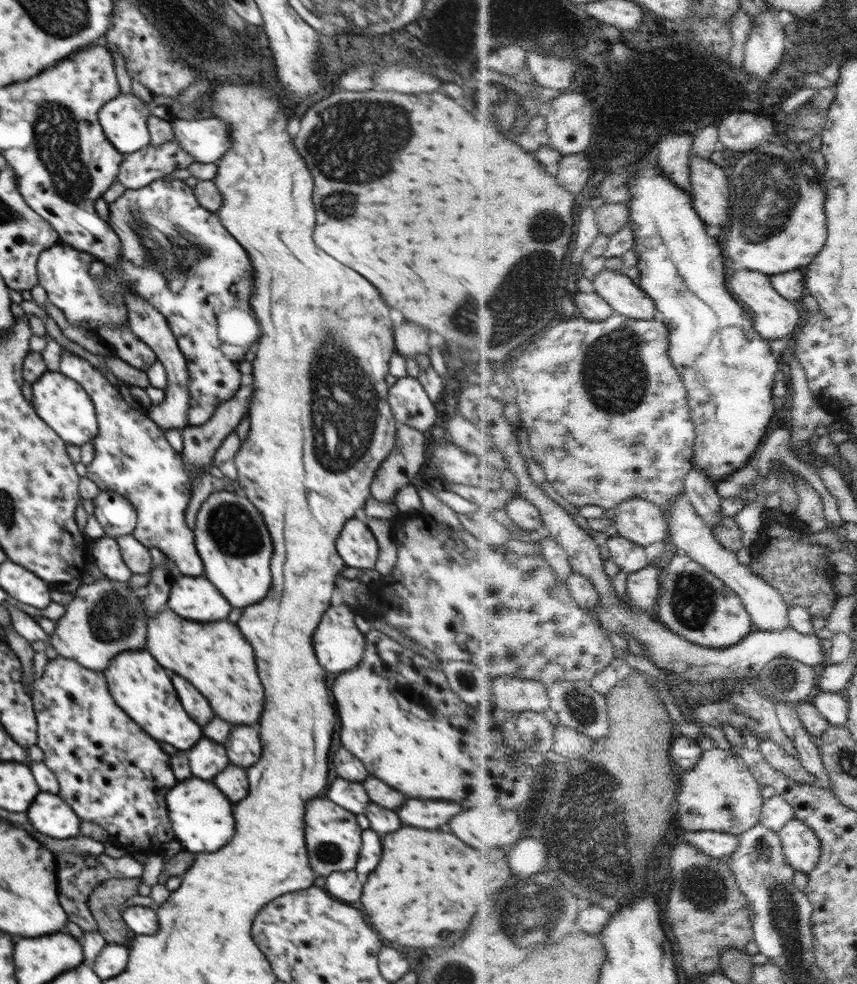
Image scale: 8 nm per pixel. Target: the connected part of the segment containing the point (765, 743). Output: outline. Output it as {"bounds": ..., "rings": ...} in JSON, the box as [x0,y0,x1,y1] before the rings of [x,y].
{"bounds":[761,737,819,784],"rings":[[[764,737],[761,740],[761,749],[766,753],[766,758],[770,759],[771,764],[790,778],[804,784],[818,784],[819,778],[804,766],[802,759],[789,753],[778,740]]]}

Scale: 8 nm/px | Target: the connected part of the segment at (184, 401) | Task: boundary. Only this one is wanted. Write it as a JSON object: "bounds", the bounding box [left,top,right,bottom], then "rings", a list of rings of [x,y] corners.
{"bounds":[121,287,190,431],"rings":[[[124,287],[121,293],[123,294],[123,301],[127,308],[127,322],[129,323],[130,330],[133,330],[134,334],[155,352],[157,360],[164,365],[168,379],[167,387],[164,390],[164,401],[157,406],[149,407],[147,414],[162,431],[168,431],[170,429],[180,431],[185,429],[189,426],[187,410],[190,400],[187,360],[176,345],[174,333],[168,326],[166,317],[147,300],[144,300],[136,291]]]}

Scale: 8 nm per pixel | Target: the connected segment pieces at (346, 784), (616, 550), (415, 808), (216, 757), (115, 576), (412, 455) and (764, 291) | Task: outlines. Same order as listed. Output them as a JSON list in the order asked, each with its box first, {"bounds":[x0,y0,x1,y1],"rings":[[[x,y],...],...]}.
[{"bounds":[326,777,370,814],"rings":[[[337,777],[326,796],[335,802],[338,806],[349,810],[351,813],[362,814],[366,810],[366,806],[370,804],[370,798],[366,794],[366,790],[357,782],[350,782],[342,777]]]},{"bounds":[606,534,653,574],"rings":[[[619,534],[616,537],[610,537],[606,545],[609,547],[611,559],[617,562],[621,570],[627,574],[639,572],[640,570],[644,570],[644,568],[648,568],[650,564],[653,564],[648,563],[648,552],[646,552],[645,546],[625,536]]]},{"bounds":[396,800,462,830],"rings":[[[408,800],[396,810],[404,824],[428,830],[448,824],[448,820],[460,812],[462,806],[454,802],[430,802],[430,800]]]},{"bounds":[188,738,228,780],"rings":[[[202,738],[188,752],[188,758],[190,758],[192,774],[202,778],[202,780],[214,778],[218,772],[222,772],[228,766],[228,756],[226,756],[224,746],[212,742],[208,738]]]},{"bounds":[90,536,133,582],"rings":[[[104,536],[93,540],[90,553],[95,566],[110,580],[126,582],[133,575],[133,572],[123,562],[123,556],[116,539]]]},{"bounds":[370,423,428,503],"rings":[[[397,423],[396,440],[394,440],[394,449],[379,470],[375,472],[372,484],[370,486],[370,494],[372,498],[376,498],[378,502],[393,503],[396,493],[402,489],[402,486],[410,485],[410,480],[416,476],[428,460],[426,442],[422,442],[422,433],[410,426]]]},{"bounds":[730,270,802,342],"rings":[[[738,270],[731,280],[730,288],[754,310],[754,316],[756,316],[755,325],[757,326],[758,332],[761,332],[761,335],[765,339],[770,340],[770,342],[792,334],[792,332],[798,328],[798,324],[802,322],[802,316],[800,316],[798,306],[789,298],[782,296],[782,294],[774,288],[773,278],[770,278],[770,276],[764,274],[764,272]]]}]

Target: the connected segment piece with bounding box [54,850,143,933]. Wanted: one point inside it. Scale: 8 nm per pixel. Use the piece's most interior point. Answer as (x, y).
(79, 874)

